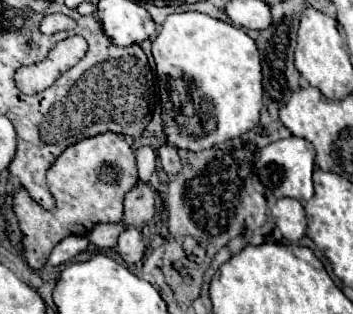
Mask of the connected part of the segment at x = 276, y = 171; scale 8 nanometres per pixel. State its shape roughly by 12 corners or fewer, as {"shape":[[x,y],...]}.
{"shape":[[288,137],[256,161],[264,197],[314,195],[314,147]]}

